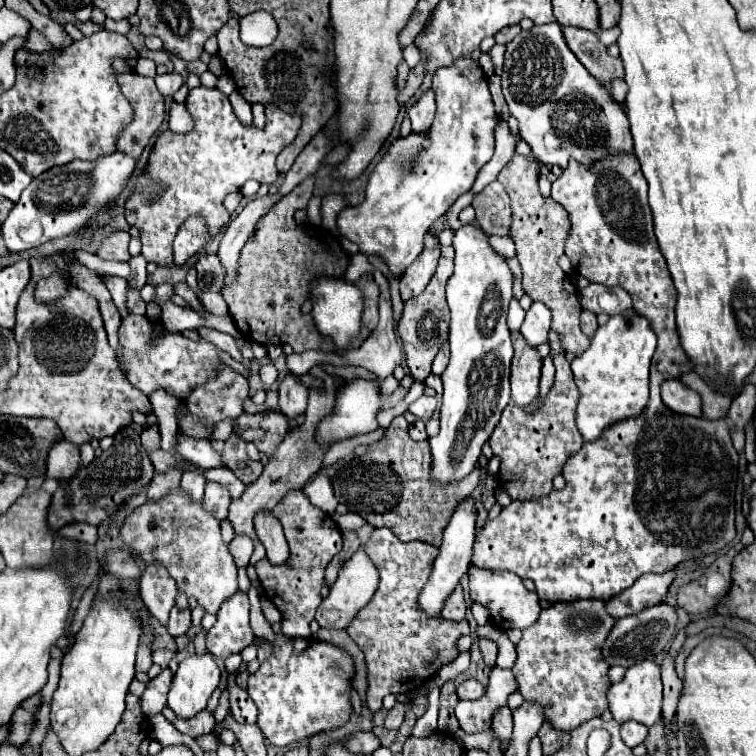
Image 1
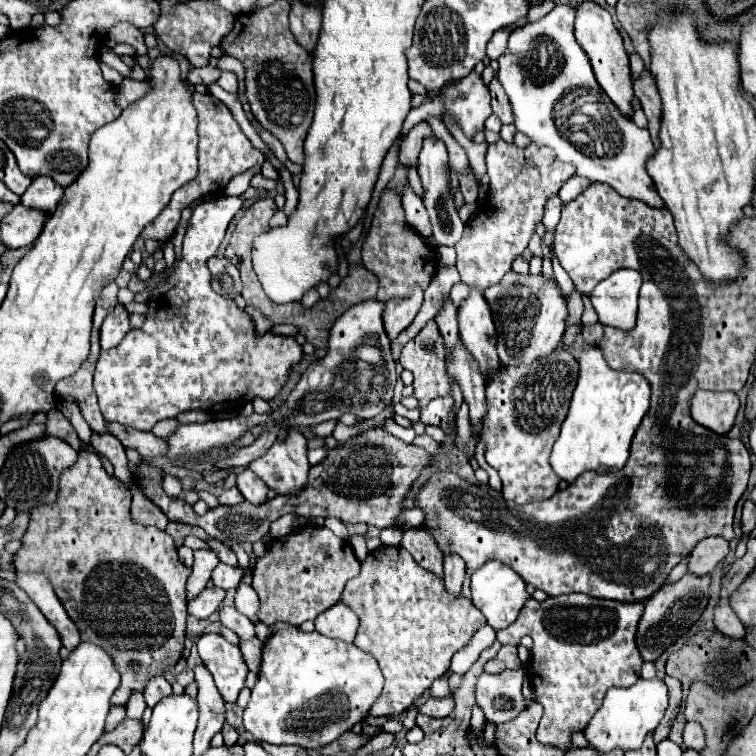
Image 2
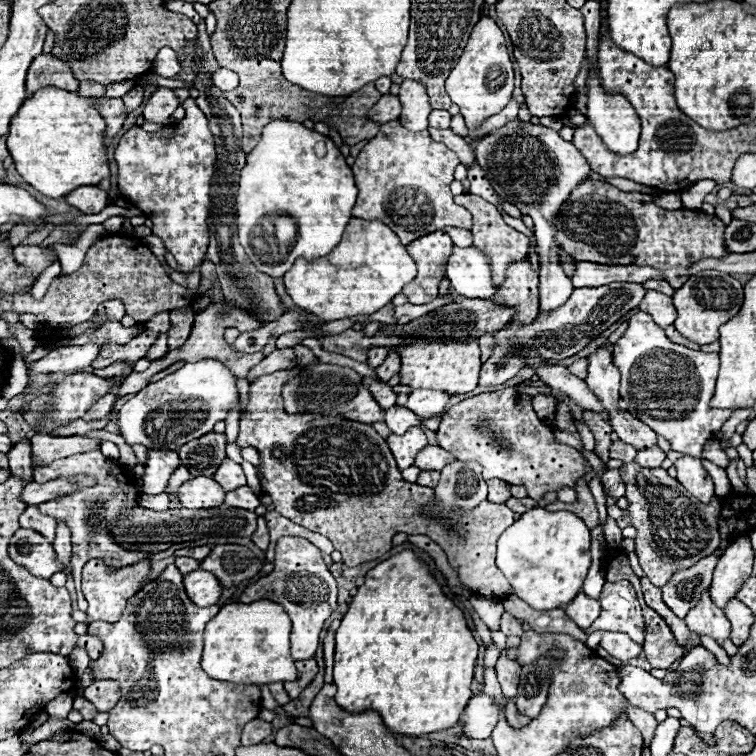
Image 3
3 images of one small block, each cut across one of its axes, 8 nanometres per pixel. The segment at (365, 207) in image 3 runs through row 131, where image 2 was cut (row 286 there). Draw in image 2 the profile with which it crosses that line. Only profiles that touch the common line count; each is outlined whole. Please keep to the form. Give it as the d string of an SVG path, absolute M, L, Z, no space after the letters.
M384 190L378 202L372 226L362 244L362 264L368 270L372 270L380 280L380 288L376 294L378 300L390 300L394 296L406 298L410 296L412 284L420 284L422 288L428 288L430 280L434 278L436 252L432 252L428 244L420 240L420 236L416 236L416 232L406 224L400 196L392 190Z

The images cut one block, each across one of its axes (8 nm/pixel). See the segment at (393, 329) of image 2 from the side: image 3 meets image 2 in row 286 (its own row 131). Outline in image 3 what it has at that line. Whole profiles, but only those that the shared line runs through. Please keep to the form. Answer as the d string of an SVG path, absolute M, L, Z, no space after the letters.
M404 80L400 84L398 98L402 102L400 124L408 126L410 130L416 130L416 132L426 130L428 128L428 114L430 114L426 88L416 80Z

